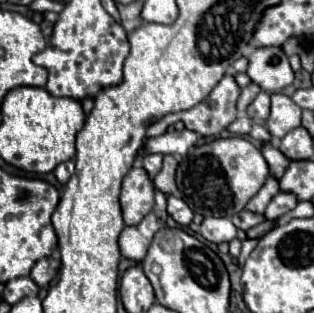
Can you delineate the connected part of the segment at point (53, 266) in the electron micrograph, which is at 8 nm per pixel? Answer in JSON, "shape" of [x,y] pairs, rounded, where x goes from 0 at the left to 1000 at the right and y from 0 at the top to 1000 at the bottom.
{"shape":[[[143,821],[124,831],[105,863],[96,869],[96,885],[111,895],[118,914],[131,920],[150,920],[156,901],[182,882],[188,866],[191,840],[169,821]]]}

